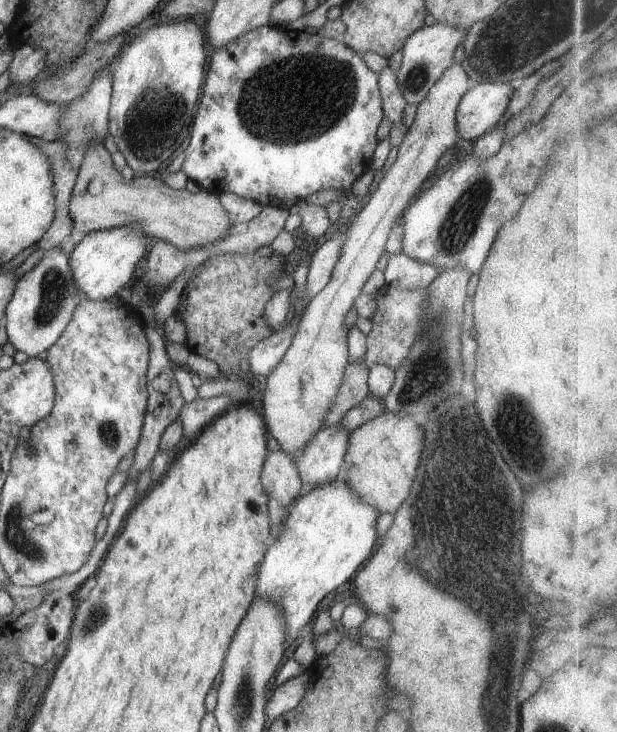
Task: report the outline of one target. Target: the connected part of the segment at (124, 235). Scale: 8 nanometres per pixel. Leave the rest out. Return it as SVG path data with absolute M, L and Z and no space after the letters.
M121 227L108 231L88 233L75 246L69 256L71 278L87 301L106 301L112 299L134 276L136 264L147 254L151 240L143 234L141 227Z

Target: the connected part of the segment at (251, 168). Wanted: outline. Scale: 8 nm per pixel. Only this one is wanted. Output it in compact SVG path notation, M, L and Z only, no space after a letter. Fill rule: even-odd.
M270 25L256 28L254 31L240 36L224 49L215 51L210 58L210 66L206 72L198 111L193 119L192 130L189 134L190 144L184 152L186 159L181 171L200 189L216 196L230 192L238 197L258 202L263 207L272 205L290 210L300 201L308 201L312 195L318 192L329 189L342 191L350 188L358 178L371 168L373 153L379 144L376 133L385 116L381 103L379 74L372 72L363 62L360 54L346 47L342 41L326 39L317 33L309 33L308 30L291 31L287 28L281 29Z

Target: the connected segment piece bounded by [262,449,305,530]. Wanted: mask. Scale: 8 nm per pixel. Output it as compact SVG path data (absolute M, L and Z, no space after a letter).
M270 450L262 467L262 486L268 496L269 527L277 523L284 508L294 504L305 492L296 464L280 450Z

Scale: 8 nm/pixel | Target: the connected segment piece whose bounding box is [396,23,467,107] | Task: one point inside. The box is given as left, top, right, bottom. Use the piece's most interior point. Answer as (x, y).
(426, 55)

